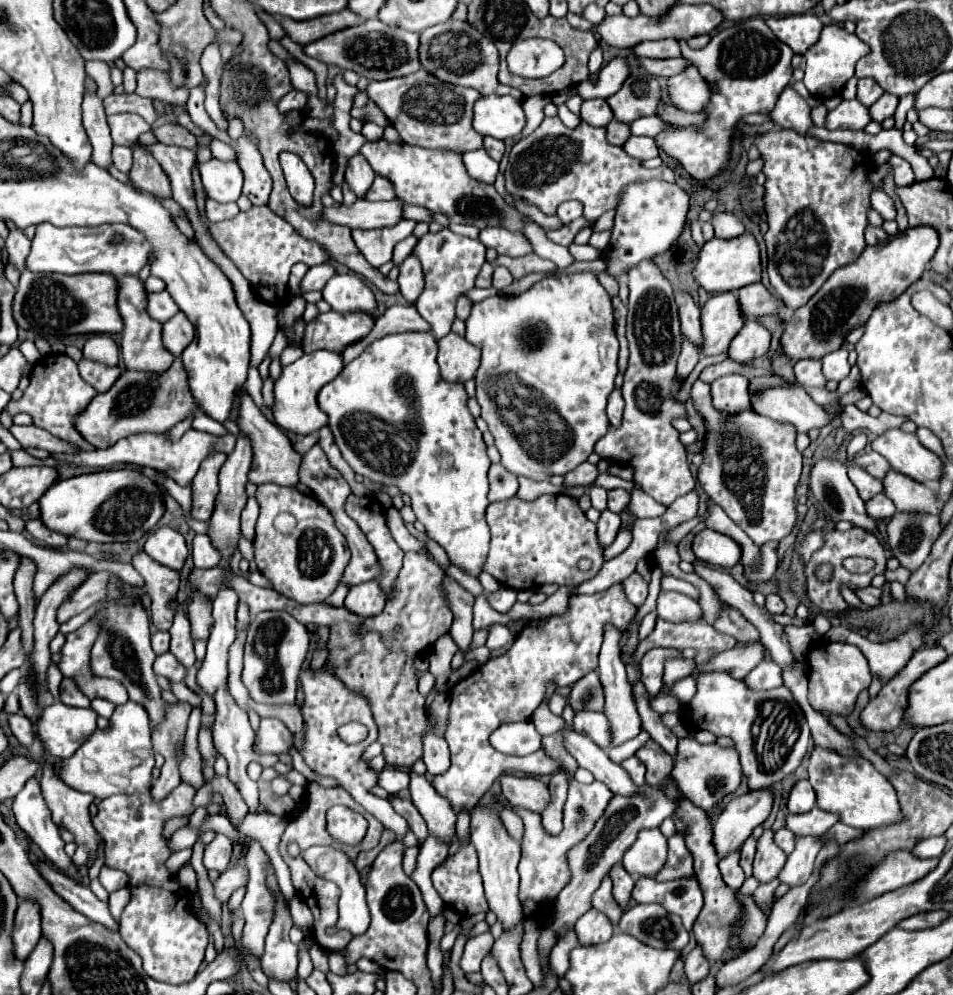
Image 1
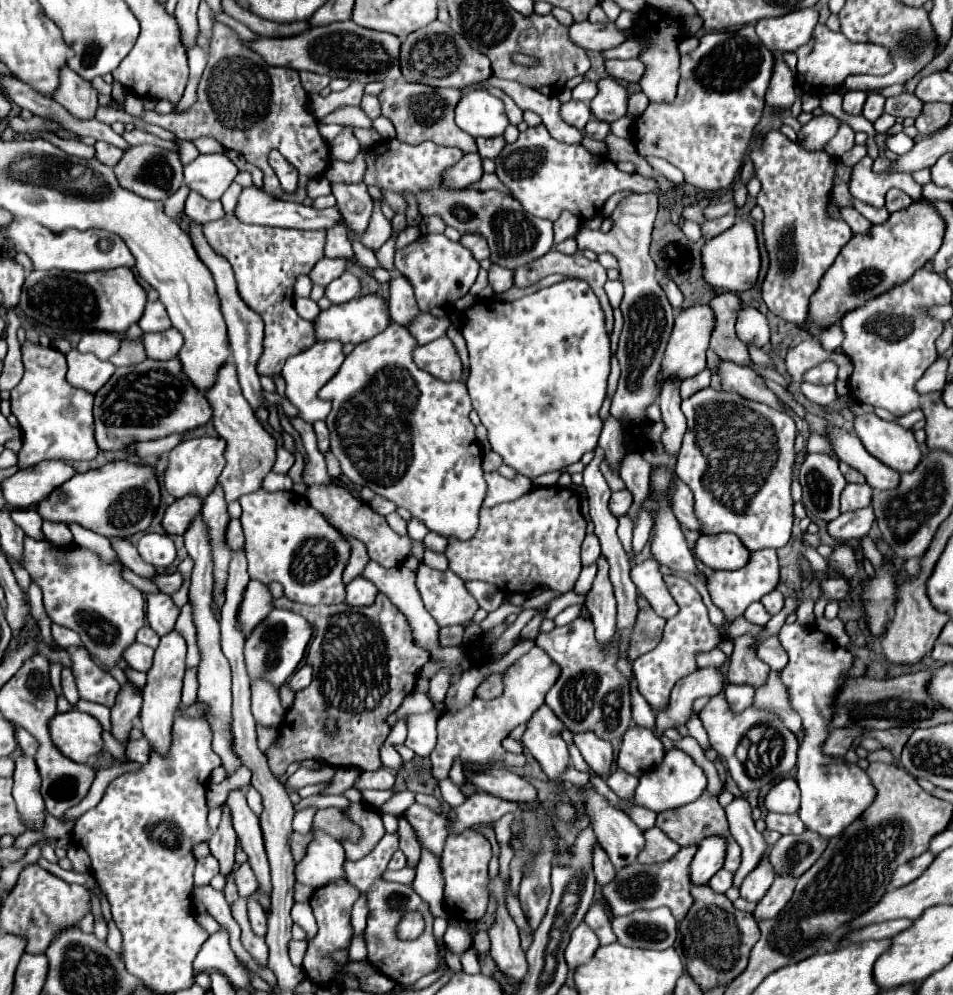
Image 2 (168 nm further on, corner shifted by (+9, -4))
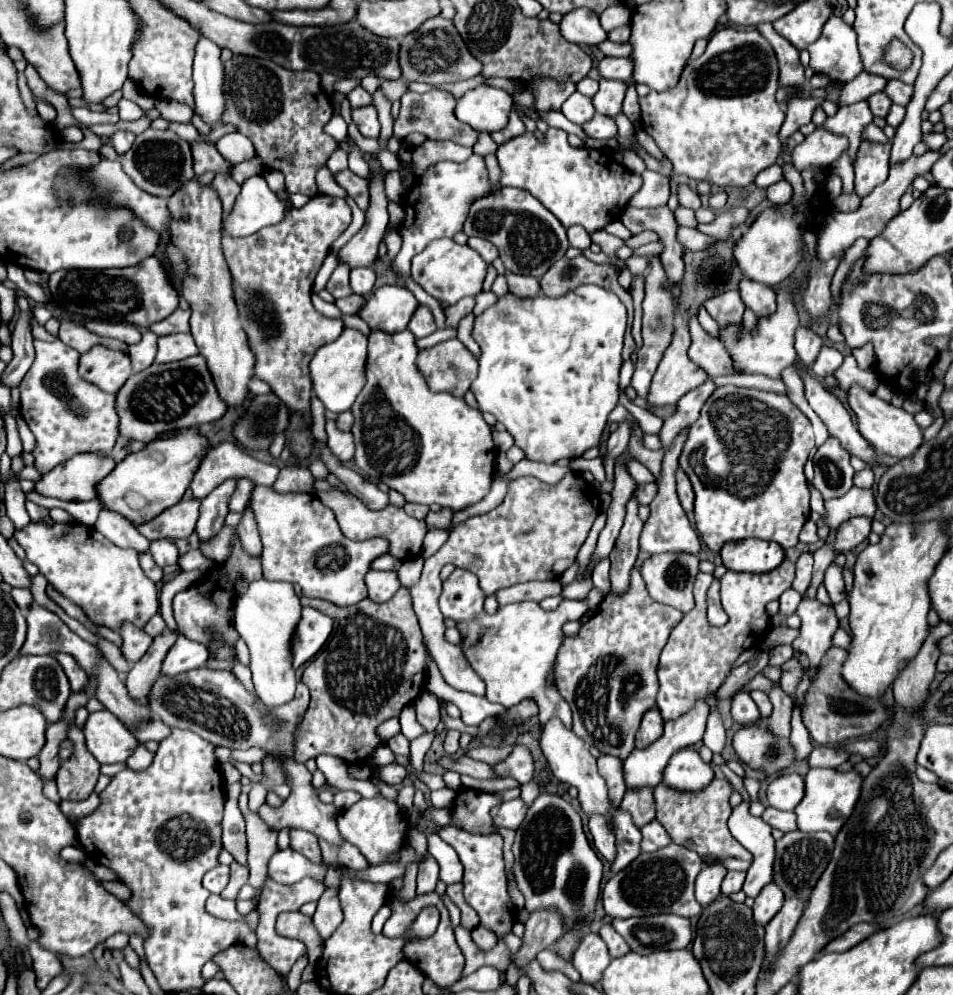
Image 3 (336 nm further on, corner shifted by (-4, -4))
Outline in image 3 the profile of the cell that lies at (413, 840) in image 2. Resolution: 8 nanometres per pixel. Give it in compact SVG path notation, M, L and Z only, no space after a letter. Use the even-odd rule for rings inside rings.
M427 855L427 859L419 865L419 873L417 873L417 895L425 895L425 893L433 893L435 885L439 879L439 865L437 861Z

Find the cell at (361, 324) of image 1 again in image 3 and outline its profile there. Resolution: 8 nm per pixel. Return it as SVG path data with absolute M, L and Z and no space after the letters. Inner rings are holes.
M381 287L367 299L359 317L363 317L371 329L395 333L407 329L417 307L419 303L407 287Z

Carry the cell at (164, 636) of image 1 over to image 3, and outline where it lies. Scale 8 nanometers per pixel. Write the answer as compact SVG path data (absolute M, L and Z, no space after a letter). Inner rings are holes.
M157 613L157 615L153 615L149 621L147 621L147 625L143 627L143 631L145 633L149 633L151 637L155 637L155 635L159 635L161 631L165 629L165 621L163 621L163 617L161 617L161 613Z

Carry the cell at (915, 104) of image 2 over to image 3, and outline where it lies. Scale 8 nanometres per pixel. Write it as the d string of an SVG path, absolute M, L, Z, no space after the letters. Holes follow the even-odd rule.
M889 79L889 81L887 81L887 85L885 85L885 89L883 89L883 93L887 93L887 97L889 97L893 103L897 103L897 105L905 107L905 105L907 105L907 101L911 99L913 85L907 85L907 83L903 83L903 81Z

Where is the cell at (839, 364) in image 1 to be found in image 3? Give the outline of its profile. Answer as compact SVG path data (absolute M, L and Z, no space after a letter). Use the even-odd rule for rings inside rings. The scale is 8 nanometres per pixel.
M823 345L819 351L819 357L813 361L811 371L815 377L823 379L827 375L833 375L833 371L843 363L843 355L833 345Z

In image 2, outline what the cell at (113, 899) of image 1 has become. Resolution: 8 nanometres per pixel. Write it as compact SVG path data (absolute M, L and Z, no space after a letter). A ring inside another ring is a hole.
M110 920L107 926L108 939L106 939L106 943L110 945L110 949L118 951L118 955L120 955L120 953L122 953L122 949L120 949L120 945L122 945L122 935L113 920Z

